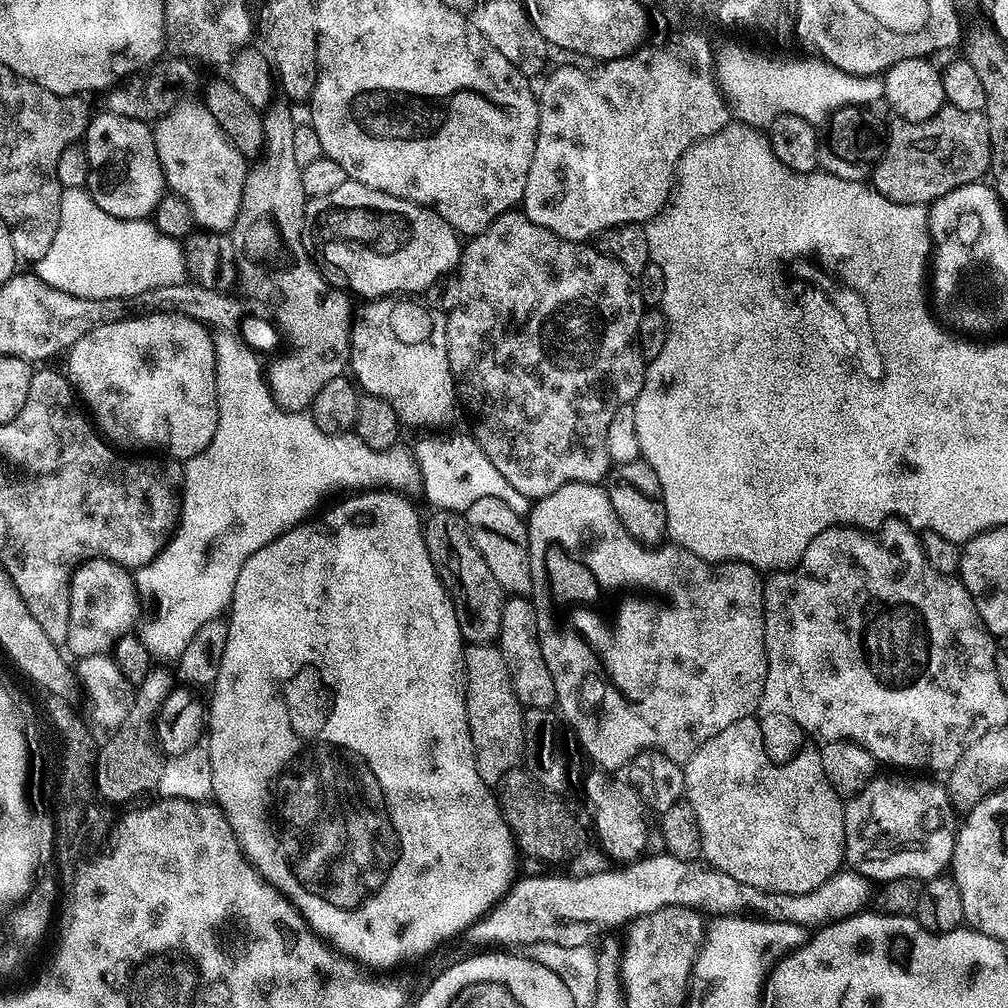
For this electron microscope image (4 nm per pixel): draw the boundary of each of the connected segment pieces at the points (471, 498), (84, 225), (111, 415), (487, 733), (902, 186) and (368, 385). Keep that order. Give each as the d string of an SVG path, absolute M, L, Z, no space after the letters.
M471 434L452 436L449 440L420 440L414 444L416 461L420 467L420 481L422 496L425 496L433 505L433 509L442 512L467 513L478 498L502 498L510 506L510 510L519 516L527 517L530 511L530 501L527 496L518 494L506 478L486 458L486 454L478 446L476 437Z
M66 188L60 194L58 234L50 250L38 262L38 275L52 287L69 292L74 297L104 297L124 299L137 296L154 287L178 286L188 280L181 241L162 234L151 219L127 220L106 214L84 188Z
M154 313L146 317L130 317L126 321L115 322L114 325L102 325L90 330L84 337L78 338L78 342L74 342L72 348L66 352L66 357L68 357L66 375L77 397L82 401L83 407L90 413L95 427L109 444L119 446L124 450L157 448L160 451L157 453L181 462L187 462L202 450L206 450L206 446L210 446L210 438L214 438L214 430L218 426L218 402L214 386L216 377L214 374L214 346L211 333L199 321L184 316L182 313Z
M468 644L464 649L464 705L468 711L468 725L476 755L478 774L489 786L499 785L509 772L517 771L524 760L524 705L518 702L510 674L506 670L506 658L502 658L499 647L491 644Z
M945 103L930 118L922 122L910 122L899 118L891 121L886 132L884 154L876 161L870 179L871 187L878 190L890 202L899 204L931 205L938 198L950 194L950 190L958 190L967 184L983 181L992 167L992 151L990 150L990 130L986 126L983 112L974 110L958 110L958 106Z
M372 298L367 301L368 304L364 309L359 309L358 315L355 317L352 326L352 355L350 357L350 372L354 377L355 383L369 396L377 396L386 402L390 402L390 406L394 406L396 416L400 420L401 425L412 428L440 428L443 424L448 424L455 414L456 408L458 412L458 397L456 394L456 383L452 377L450 370L450 358L448 357L448 347L446 346L446 326L448 325L447 315L442 311L439 312L432 304L423 304L420 298Z

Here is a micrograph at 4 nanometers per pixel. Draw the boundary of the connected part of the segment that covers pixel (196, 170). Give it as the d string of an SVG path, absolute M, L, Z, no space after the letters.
M181 99L165 114L162 119L155 121L152 128L154 146L158 150L158 162L164 171L164 182L169 193L181 196L190 206L197 225L209 232L227 233L236 220L236 215L242 202L242 186L248 177L249 161L222 134L222 126L210 114L208 107L199 99Z

